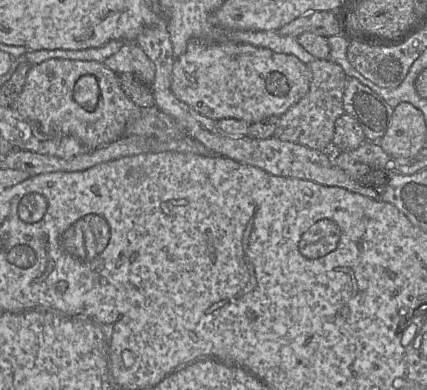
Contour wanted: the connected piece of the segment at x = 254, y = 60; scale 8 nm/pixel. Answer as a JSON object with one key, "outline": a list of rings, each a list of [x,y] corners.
{"outline":[[[190,39],[184,53],[175,58],[173,62],[170,88],[176,98],[207,118],[210,118],[214,121],[225,118],[233,118],[243,120],[248,124],[252,124],[259,122],[268,116],[280,116],[285,113],[308,92],[310,81],[311,72],[307,65],[302,63],[297,57],[293,55],[277,53],[267,48],[243,43],[209,43],[203,40]]]}

